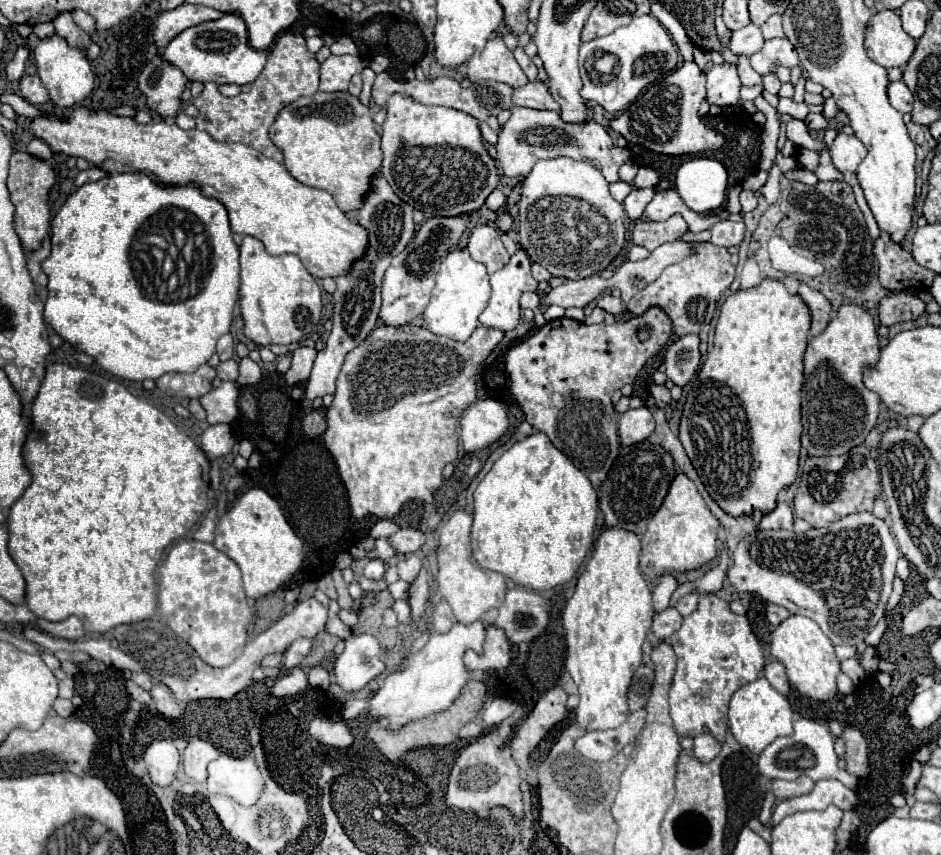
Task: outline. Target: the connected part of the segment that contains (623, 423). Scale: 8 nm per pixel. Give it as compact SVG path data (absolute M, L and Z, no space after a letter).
M641 406L637 410L627 410L619 418L619 438L623 446L631 446L647 440L655 430L655 420L649 408Z

